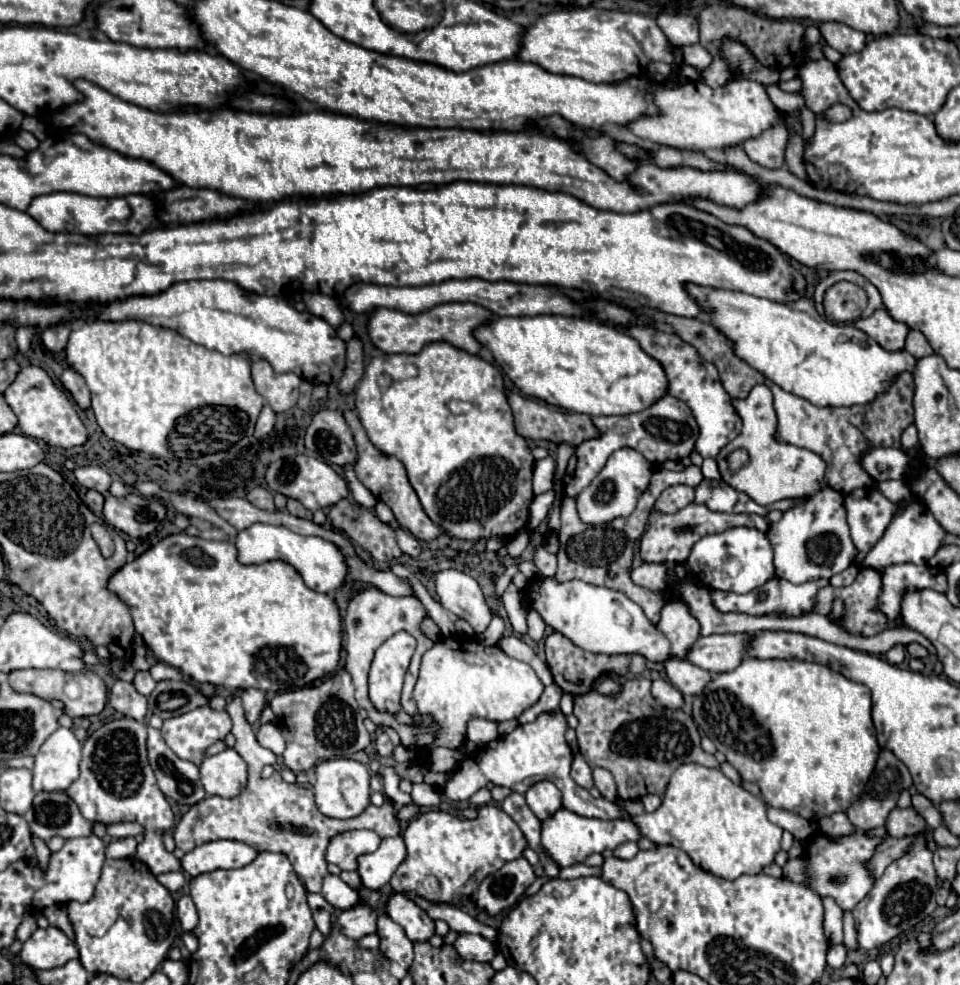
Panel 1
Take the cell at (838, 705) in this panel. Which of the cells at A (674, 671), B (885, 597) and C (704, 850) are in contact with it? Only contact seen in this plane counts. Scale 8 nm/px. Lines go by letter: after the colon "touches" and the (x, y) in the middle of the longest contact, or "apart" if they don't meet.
A: touches (704, 687)
B: apart
C: touches (763, 800)

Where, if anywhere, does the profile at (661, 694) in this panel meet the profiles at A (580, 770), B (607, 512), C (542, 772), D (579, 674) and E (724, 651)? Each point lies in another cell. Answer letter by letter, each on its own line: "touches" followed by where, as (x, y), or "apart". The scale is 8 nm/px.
A: apart
B: apart
C: apart
D: apart
E: apart

